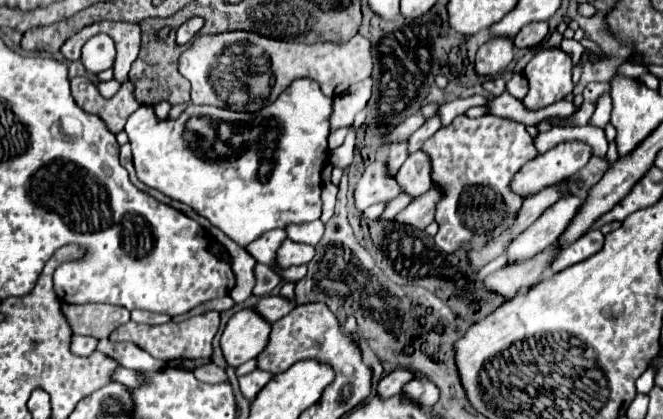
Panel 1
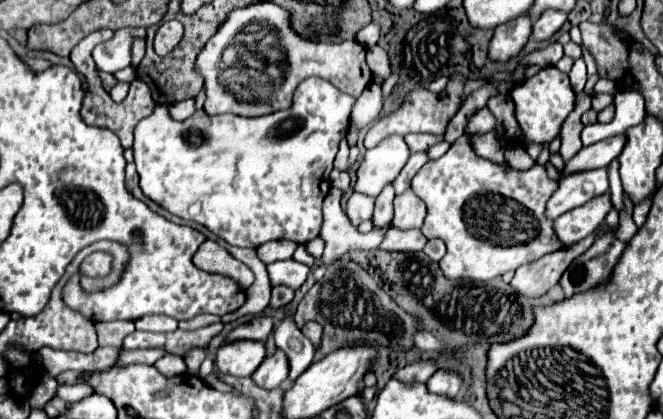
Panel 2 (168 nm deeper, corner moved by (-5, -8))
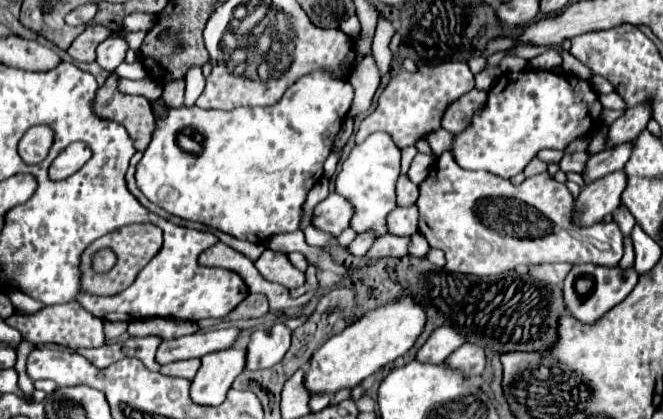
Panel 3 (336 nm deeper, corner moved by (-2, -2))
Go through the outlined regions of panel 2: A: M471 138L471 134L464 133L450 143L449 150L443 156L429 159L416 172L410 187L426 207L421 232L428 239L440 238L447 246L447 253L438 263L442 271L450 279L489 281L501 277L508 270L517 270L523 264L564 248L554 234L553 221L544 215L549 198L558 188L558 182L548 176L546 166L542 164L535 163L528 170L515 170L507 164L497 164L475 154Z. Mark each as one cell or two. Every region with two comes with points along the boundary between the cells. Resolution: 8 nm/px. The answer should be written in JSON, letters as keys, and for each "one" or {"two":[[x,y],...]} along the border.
{"A":"one"}

